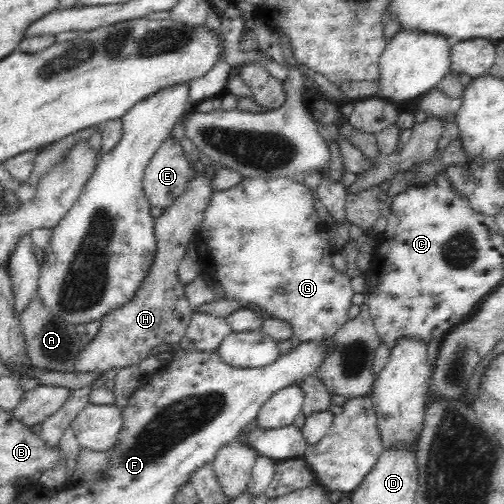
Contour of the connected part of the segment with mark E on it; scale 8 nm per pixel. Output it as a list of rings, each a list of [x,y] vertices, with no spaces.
[[[166,138],[150,159],[142,177],[150,207],[166,209],[185,194],[191,180],[191,167],[179,140]]]

